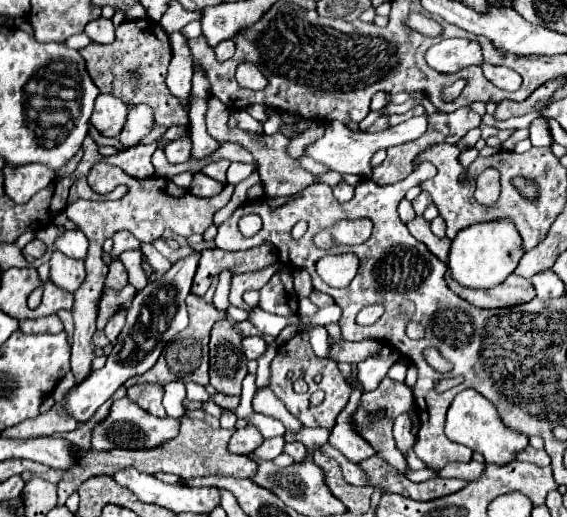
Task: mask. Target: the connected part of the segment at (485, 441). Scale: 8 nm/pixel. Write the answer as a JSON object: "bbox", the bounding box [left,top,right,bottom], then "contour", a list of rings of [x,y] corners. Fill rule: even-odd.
{"bbox":[446,389,528,465],"contour":[[[464,389],[454,397],[448,409],[446,437],[452,439],[454,443],[466,445],[468,449],[476,453],[482,453],[486,463],[494,463],[494,465],[502,465],[502,463],[508,463],[510,459],[516,459],[518,451],[522,451],[522,447],[528,445],[528,437],[520,431],[508,429],[502,423],[496,407],[486,397],[476,393],[474,389]]]}

